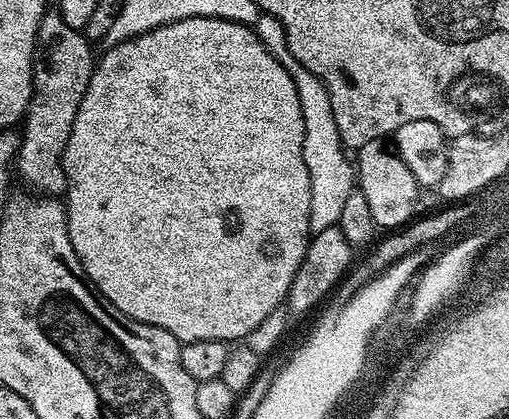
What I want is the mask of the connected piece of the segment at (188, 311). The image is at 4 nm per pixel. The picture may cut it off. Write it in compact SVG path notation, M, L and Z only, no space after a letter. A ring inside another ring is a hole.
M187 18L187 19L186 19L186 20L178 20L178 21L177 21L177 22L171 22L171 23L170 23L170 24L166 24L166 25L165 25L165 26L159 26L159 27L158 27L158 28L154 28L154 29L153 29L153 30L151 30L151 31L150 31L150 32L146 32L146 33L145 33L145 34L139 34L139 35L138 35L138 36L137 36L137 37L136 37L136 38L131 38L131 39L130 39L130 40L126 40L126 41L125 41L125 42L117 42L117 43L115 43L115 44L112 44L112 45L109 45L109 46L108 46L108 47L107 47L107 48L108 48L108 49L109 49L109 50L108 50L108 51L106 51L106 52L105 52L105 54L104 54L104 55L102 55L102 56L101 56L101 58L100 58L100 55L99 55L99 58L98 58L98 61L97 61L97 62L96 62L96 63L95 63L95 65L93 65L93 68L92 68L92 75L91 75L91 76L90 76L90 84L89 84L89 85L88 85L88 87L87 87L87 88L86 88L86 96L82 96L82 104L81 104L81 105L80 105L80 107L79 107L79 108L78 108L78 116L74 116L74 128L70 128L70 140L69 140L69 141L68 141L68 143L67 143L67 144L66 144L66 148L65 148L65 149L64 149L64 171L65 171L65 172L66 172L66 176L67 176L67 177L68 177L68 189L67 189L67 191L66 191L66 209L67 209L67 212L68 212L68 235L69 235L69 236L70 236L70 244L74 244L74 252L75 252L75 253L76 253L76 255L77 255L77 256L78 256L78 260L79 260L79 261L80 261L80 263L81 263L81 264L82 264L82 268L83 268L83 269L84 269L84 271L85 271L85 272L86 272L86 276L87 276L87 277L88 277L88 278L89 278L89 279L90 279L90 281L92 281L92 282L93 282L93 283L94 283L94 285L95 285L95 286L96 286L96 287L97 287L97 288L98 288L98 292L102 292L102 296L103 296L103 297L104 297L104 298L105 298L105 299L106 299L106 300L110 300L110 304L114 304L114 308L118 308L118 312L122 312L122 313L123 313L123 314L125 314L125 315L126 315L126 316L130 316L130 317L131 317L131 318L133 318L133 319L134 319L134 320L138 320L138 321L139 321L139 322L141 322L141 323L142 323L142 324L150 324L150 325L151 325L151 326L153 326L153 327L154 327L154 328L162 328L162 329L163 329L163 330L165 330L165 331L166 331L166 332L170 332L170 336L174 336L174 337L175 337L175 338L177 338L177 339L178 339L178 340L179 340L179 341L180 341L180 342L181 342L181 344L183 344L183 343L186 343L186 342L193 342L193 341L194 341L194 340L218 340L218 341L219 341L219 342L227 342L227 343L229 343L229 344L232 344L232 343L235 343L235 342L236 342L236 341L237 341L237 340L244 340L244 339L247 339L247 337L248 337L248 334L249 334L249 333L250 333L250 332L254 332L254 328L258 328L258 324L262 324L262 320L266 320L266 316L270 316L270 312L274 312L274 311L275 311L275 310L279 310L279 309L281 309L281 307L283 307L283 306L284 306L284 305L285 305L285 302L286 302L286 299L287 299L287 297L288 297L288 289L289 289L289 288L290 288L290 284L291 284L291 283L292 283L292 281L293 281L293 280L294 280L294 276L295 276L295 275L296 275L296 273L297 273L297 272L298 272L298 268L299 268L299 267L300 267L300 265L301 265L301 264L302 264L302 260L303 260L303 259L304 259L304 253L305 253L305 252L306 252L306 248L307 248L307 247L308 247L308 243L309 243L309 241L310 241L310 172L309 172L309 171L308 171L308 169L307 169L307 168L306 168L306 160L305 160L305 159L304 159L304 157L303 157L303 156L302 156L302 140L303 140L303 139L304 139L304 121L303 121L303 120L302 120L302 104L301 104L301 103L300 103L300 101L299 101L299 100L298 100L298 88L294 88L294 80L293 80L293 79L292 79L292 77L291 77L291 76L290 76L290 72L289 72L289 71L288 71L288 70L287 70L287 68L286 68L286 67L285 67L285 66L284 66L284 65L282 65L282 64L281 64L281 63L280 63L280 61L278 61L278 60L277 60L277 58L276 58L276 57L275 57L275 56L273 56L273 54L271 54L271 53L270 53L270 52L269 52L269 51L268 51L268 50L267 50L267 48L265 48L265 47L264 47L264 45L263 45L263 44L262 44L262 40L258 40L258 36L257 36L257 35L256 35L256 31L255 31L255 29L253 29L253 27L250 27L250 26L244 26L244 25L242 25L242 24L241 24L241 22L231 22L231 21L230 21L230 20L226 20L226 19L225 19L225 18Z

